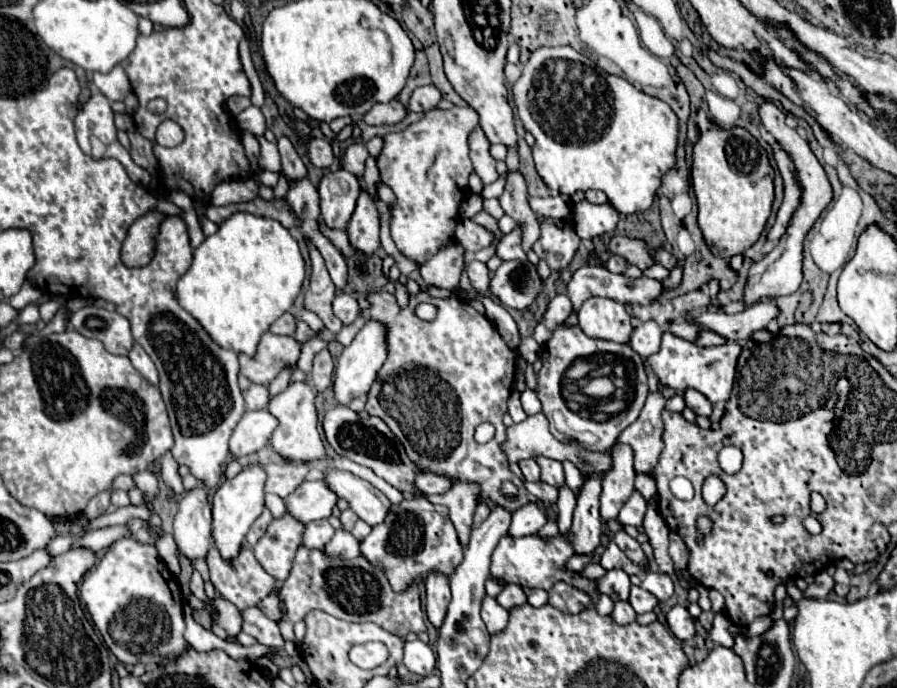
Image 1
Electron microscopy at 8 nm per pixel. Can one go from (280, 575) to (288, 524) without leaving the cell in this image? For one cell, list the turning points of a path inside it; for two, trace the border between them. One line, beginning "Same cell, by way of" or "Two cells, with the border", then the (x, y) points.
Same cell, by way of (281, 551)

